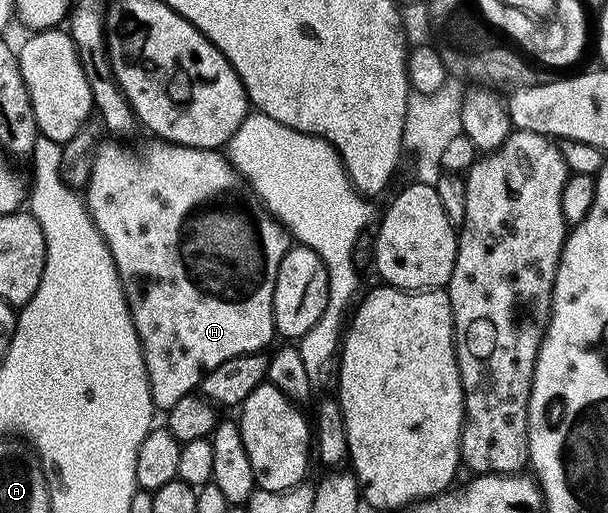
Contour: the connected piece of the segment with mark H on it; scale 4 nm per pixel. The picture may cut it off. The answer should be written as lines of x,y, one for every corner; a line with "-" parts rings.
152,141
141,151
132,147
123,147
123,142
101,142
95,150
90,169
90,177
86,186
86,202
88,212
106,245
110,249
110,257
114,257
114,265
120,274
120,284
130,309
130,317
134,321
134,329
140,338
140,348
144,354
144,364
148,370
148,384
152,394
153,408
168,412
178,405
182,397
193,394
200,382
211,371
218,369
222,361
239,355
254,355
263,352
264,346
276,335
276,322
272,306
274,305
274,281
278,277
278,265
282,265
282,257
290,246
290,236
277,219
246,190
245,180
239,171
228,162
219,150
206,147
187,147
181,143

